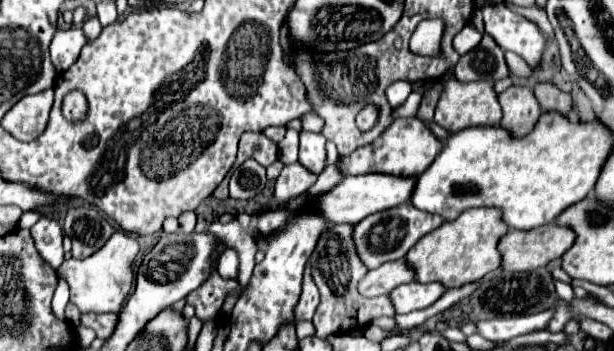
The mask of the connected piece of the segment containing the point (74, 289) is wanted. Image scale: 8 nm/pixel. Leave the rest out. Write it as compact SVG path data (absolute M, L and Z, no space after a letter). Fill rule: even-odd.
M114 232L112 238L98 252L94 252L84 260L76 260L76 258L64 260L62 266L56 270L56 274L58 278L68 282L70 298L72 298L70 302L76 304L82 314L120 312L120 306L132 288L132 278L134 278L132 260L136 258L136 254L138 254L138 242L122 232Z

